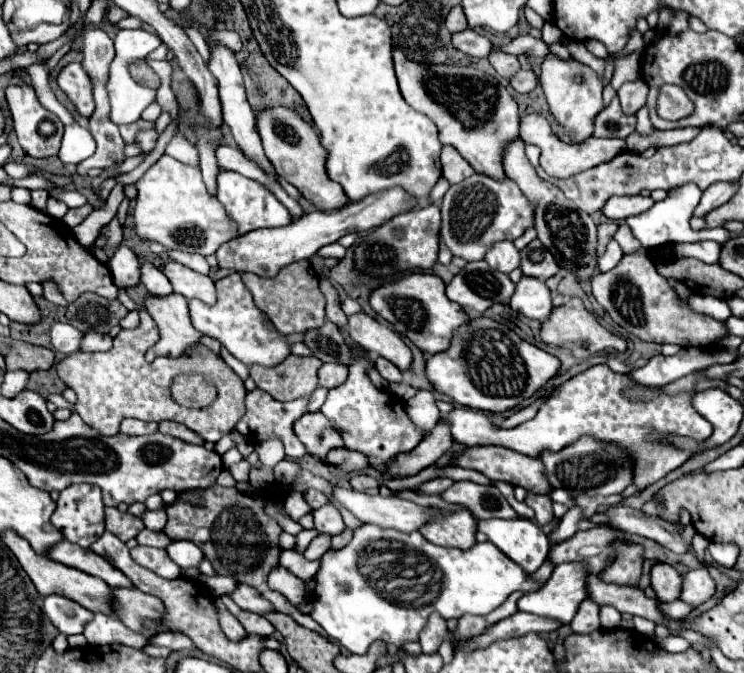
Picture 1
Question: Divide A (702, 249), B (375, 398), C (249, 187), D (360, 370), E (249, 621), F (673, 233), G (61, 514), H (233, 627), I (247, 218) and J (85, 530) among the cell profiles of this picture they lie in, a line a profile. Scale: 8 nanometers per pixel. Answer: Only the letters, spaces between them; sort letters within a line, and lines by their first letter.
A
B D
C I
E
F
G J
H

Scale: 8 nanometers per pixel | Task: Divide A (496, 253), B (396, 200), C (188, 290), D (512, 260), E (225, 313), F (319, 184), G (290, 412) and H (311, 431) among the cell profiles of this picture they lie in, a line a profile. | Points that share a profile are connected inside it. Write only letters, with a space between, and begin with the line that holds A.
A D
B
C
E
F
G
H

